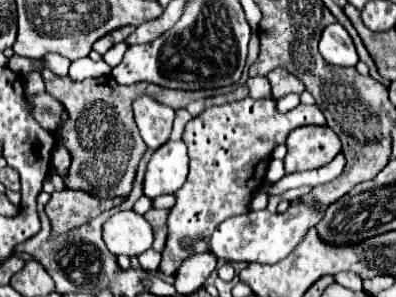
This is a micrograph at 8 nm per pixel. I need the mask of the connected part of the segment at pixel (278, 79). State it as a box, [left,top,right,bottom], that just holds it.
[267,68,305,100]

